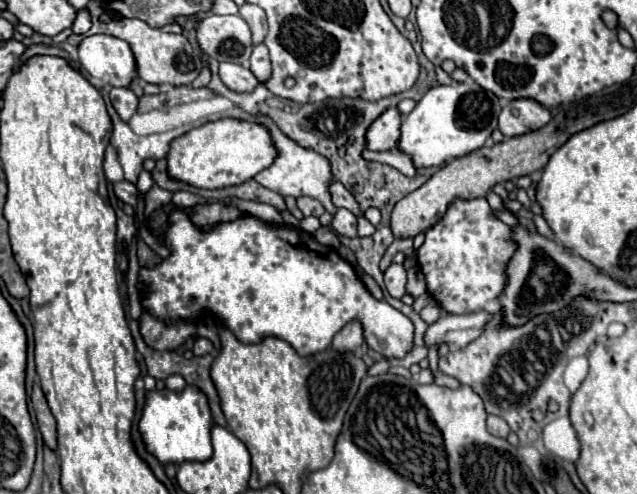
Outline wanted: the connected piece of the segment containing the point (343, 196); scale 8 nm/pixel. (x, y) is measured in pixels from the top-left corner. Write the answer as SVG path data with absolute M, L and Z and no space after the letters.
M332 181L332 183L330 183L330 195L332 195L332 203L334 203L336 207L344 207L344 209L356 213L356 217L362 215L360 209L358 209L358 205L356 205L354 195L352 195L340 181Z

